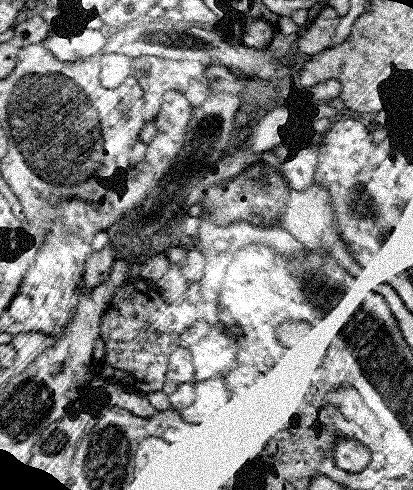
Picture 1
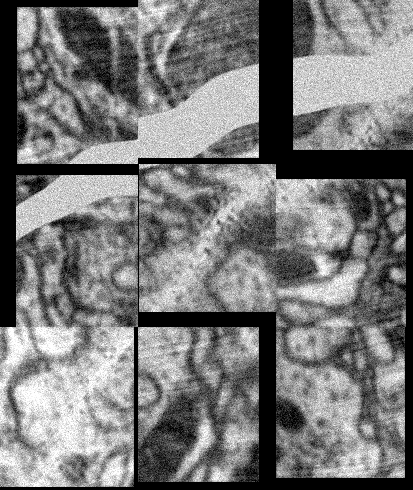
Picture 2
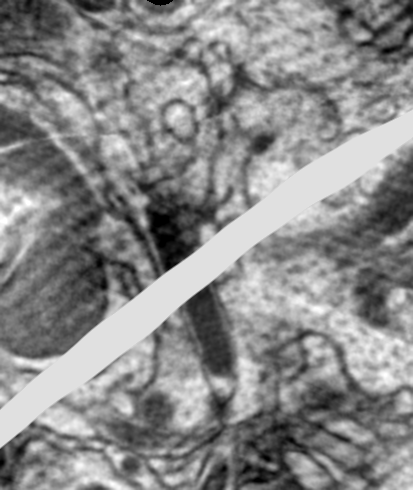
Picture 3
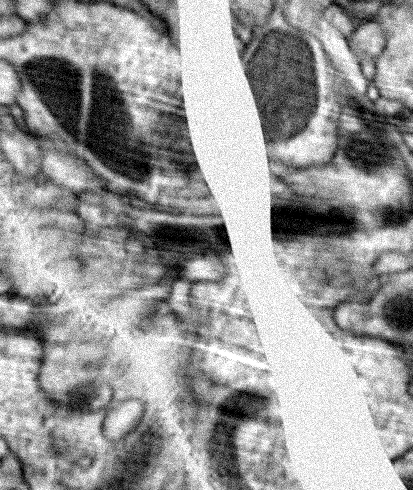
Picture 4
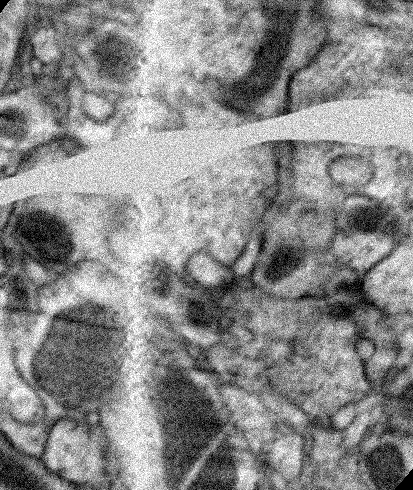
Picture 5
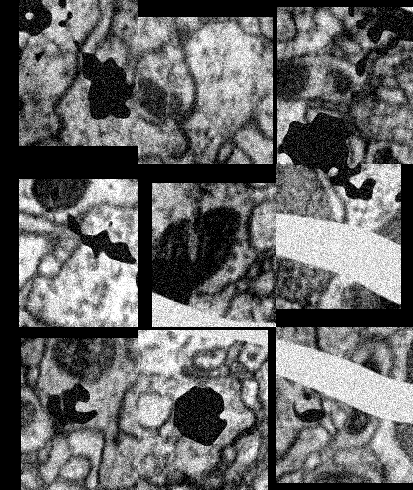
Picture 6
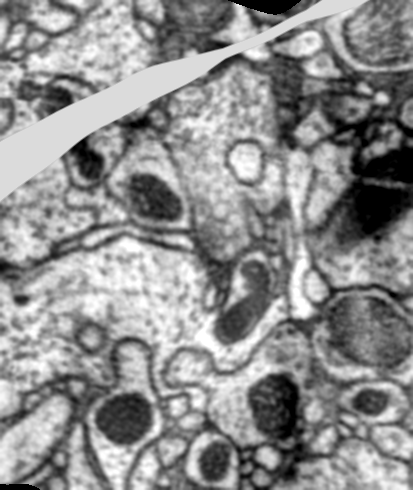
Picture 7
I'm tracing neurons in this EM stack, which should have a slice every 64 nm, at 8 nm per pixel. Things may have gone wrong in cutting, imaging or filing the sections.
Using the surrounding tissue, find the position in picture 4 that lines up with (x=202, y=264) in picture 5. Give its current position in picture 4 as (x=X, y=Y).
(x=213, y=271)

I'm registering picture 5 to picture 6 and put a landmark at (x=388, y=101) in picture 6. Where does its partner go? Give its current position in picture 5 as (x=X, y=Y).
(x=240, y=329)

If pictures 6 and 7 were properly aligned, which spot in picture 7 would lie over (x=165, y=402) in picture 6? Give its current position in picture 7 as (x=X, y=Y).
(x=252, y=151)

